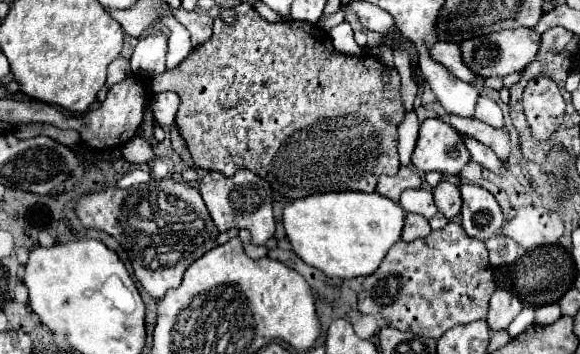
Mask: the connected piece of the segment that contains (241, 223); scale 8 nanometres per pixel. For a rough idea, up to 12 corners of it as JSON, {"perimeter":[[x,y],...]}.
{"perimeter":[[208,171],[200,193],[218,231],[274,235],[272,187],[252,171]]}

